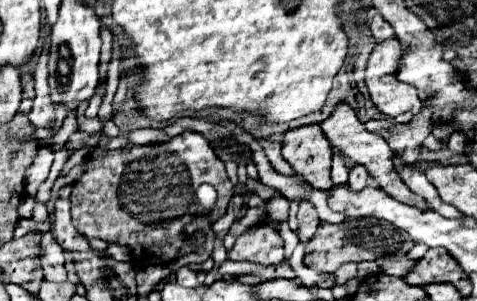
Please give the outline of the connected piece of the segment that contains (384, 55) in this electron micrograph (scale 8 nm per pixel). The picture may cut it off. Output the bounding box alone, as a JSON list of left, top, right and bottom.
[366,38,422,116]

